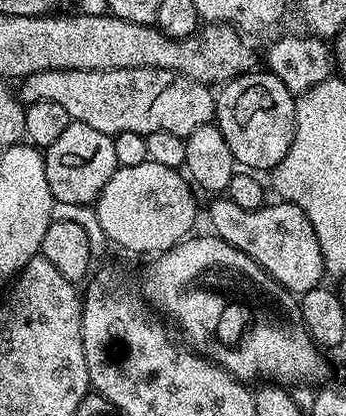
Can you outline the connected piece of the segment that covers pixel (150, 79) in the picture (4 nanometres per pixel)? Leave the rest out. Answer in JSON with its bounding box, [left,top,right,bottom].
[20,67,215,137]

